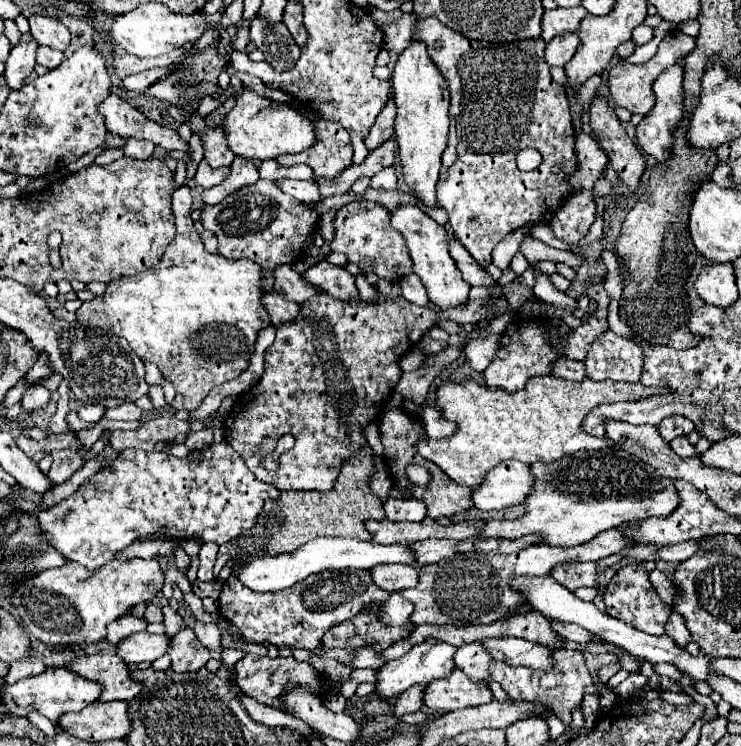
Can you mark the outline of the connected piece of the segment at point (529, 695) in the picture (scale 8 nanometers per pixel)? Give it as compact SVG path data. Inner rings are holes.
M556 648L552 650L552 662L554 668L550 670L530 670L530 668L512 668L504 662L494 660L490 664L491 679L500 684L506 681L506 694L512 700L530 700L530 702L542 702L542 706L550 706L554 710L554 716L558 716L566 726L572 722L572 710L580 706L584 694L594 694L594 678L590 676L584 656L578 650L566 650Z

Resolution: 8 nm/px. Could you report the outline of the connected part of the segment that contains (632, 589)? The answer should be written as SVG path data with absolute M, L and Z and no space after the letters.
M626 566L622 568L606 586L604 590L604 602L606 602L606 612L618 620L624 620L636 630L642 630L646 634L654 636L666 636L666 624L672 614L672 606L662 602L660 596L656 594L654 586L648 580L648 570L636 568L636 566Z

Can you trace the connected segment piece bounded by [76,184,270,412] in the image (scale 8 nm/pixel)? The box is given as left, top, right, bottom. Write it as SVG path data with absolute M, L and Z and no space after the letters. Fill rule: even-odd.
M180 186L174 196L176 236L162 260L136 276L106 284L102 296L82 302L76 320L128 340L142 362L154 362L176 388L172 410L196 410L206 394L246 370L258 330L270 324L260 296L262 268L252 260L228 260L206 252L190 218L190 188Z

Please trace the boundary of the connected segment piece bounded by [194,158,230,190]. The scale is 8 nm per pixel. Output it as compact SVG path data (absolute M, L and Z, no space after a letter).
M202 158L202 162L198 164L198 172L194 176L194 180L198 182L198 186L202 186L204 190L220 184L226 176L230 174L230 168L212 168L206 158Z

